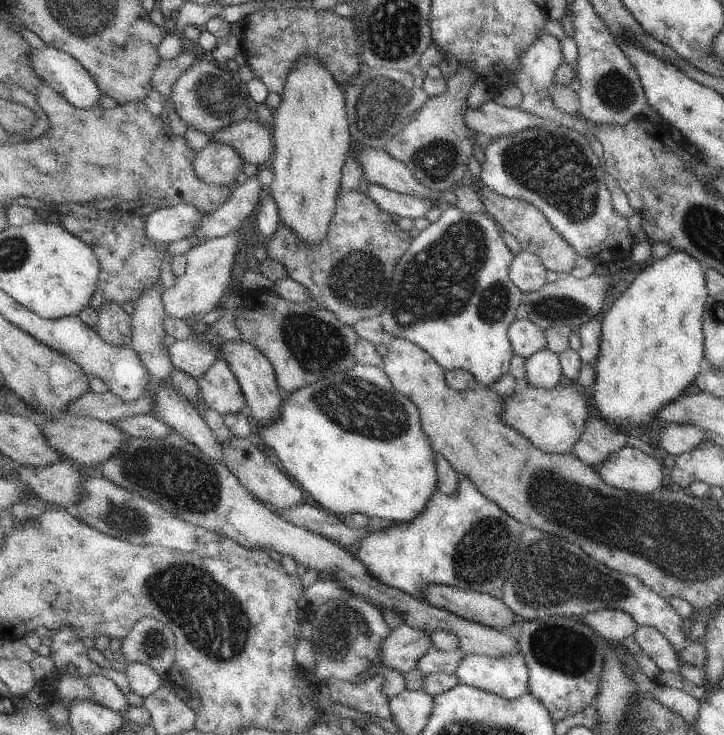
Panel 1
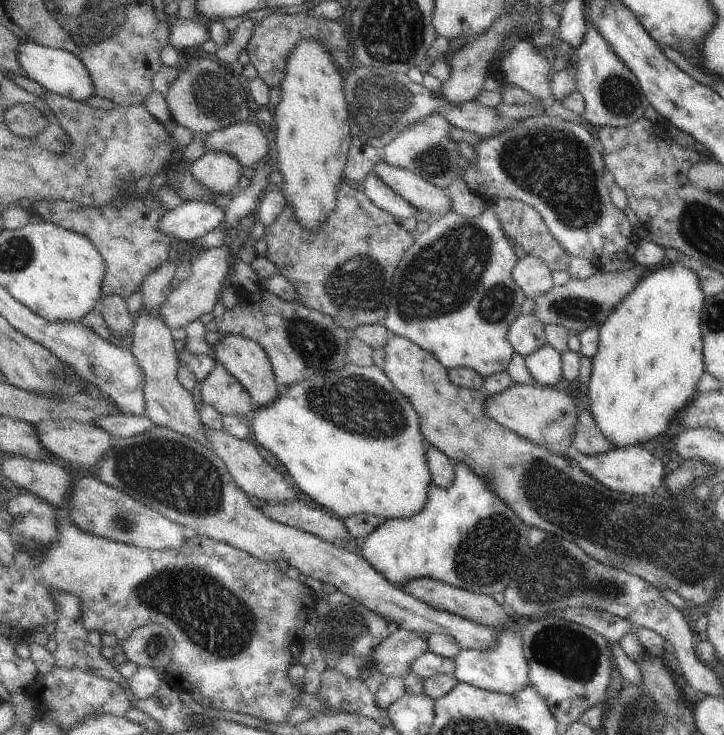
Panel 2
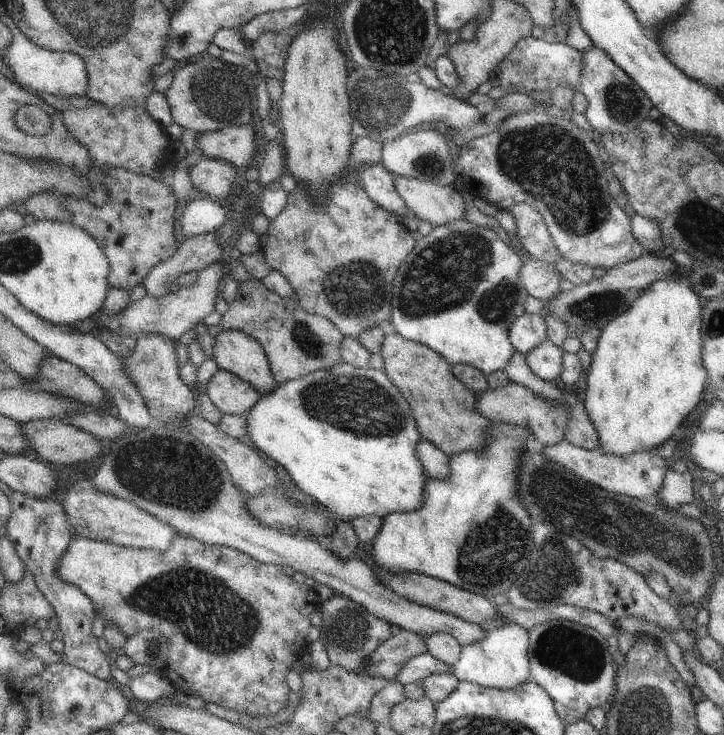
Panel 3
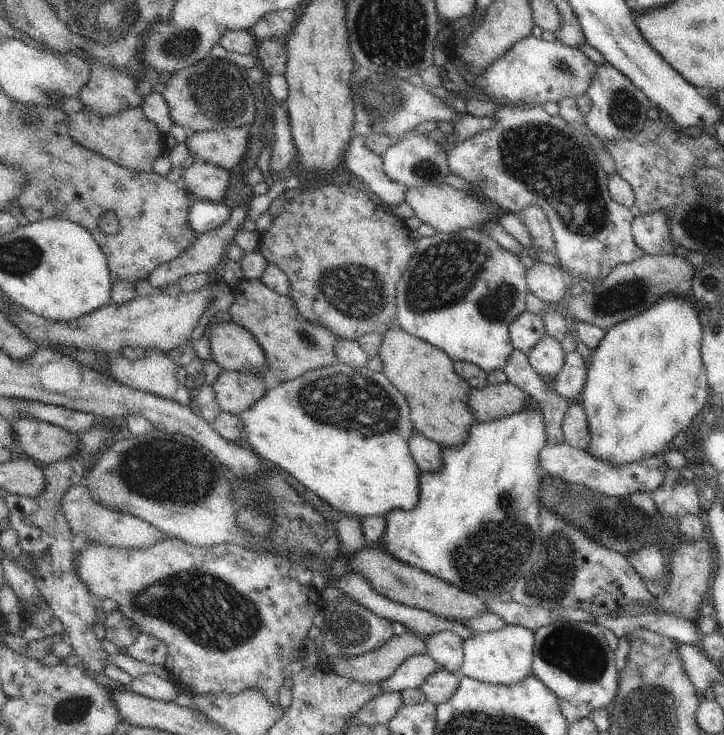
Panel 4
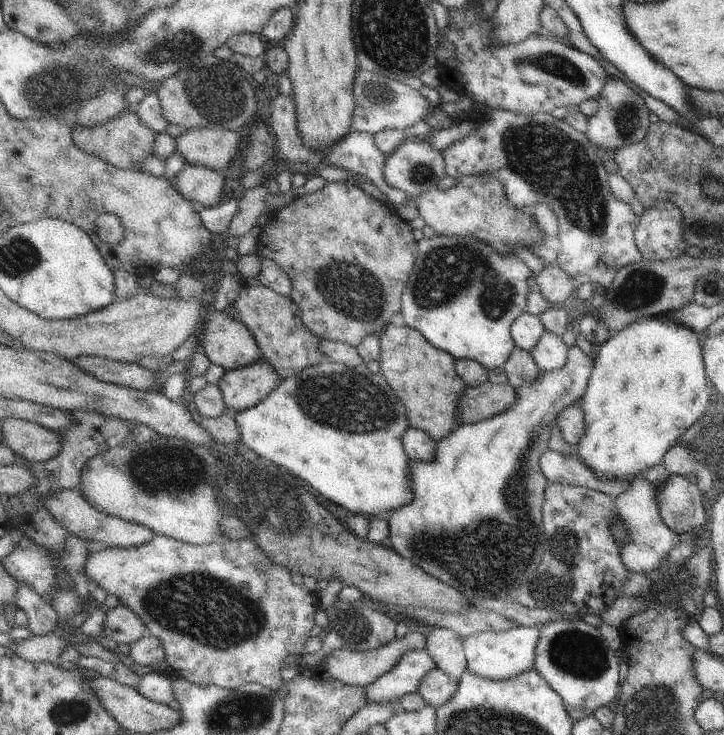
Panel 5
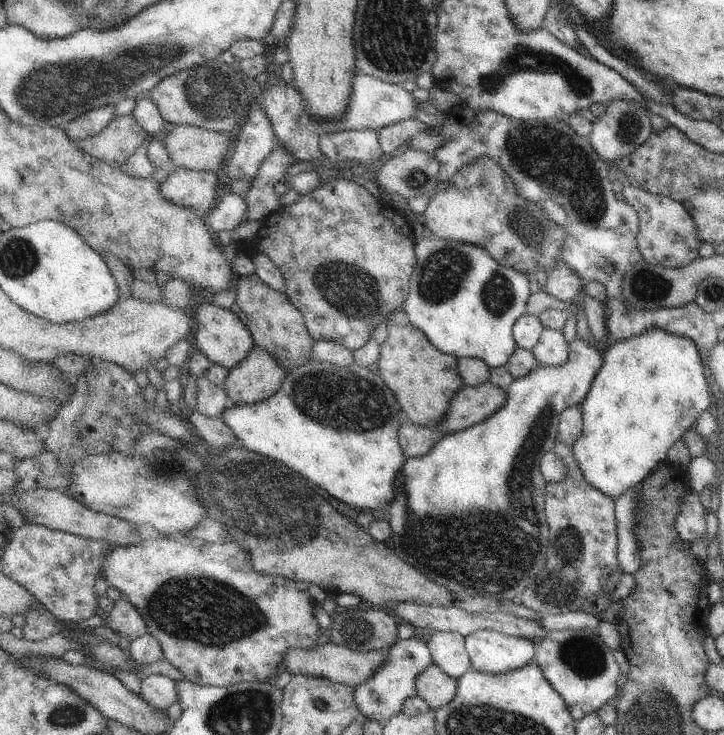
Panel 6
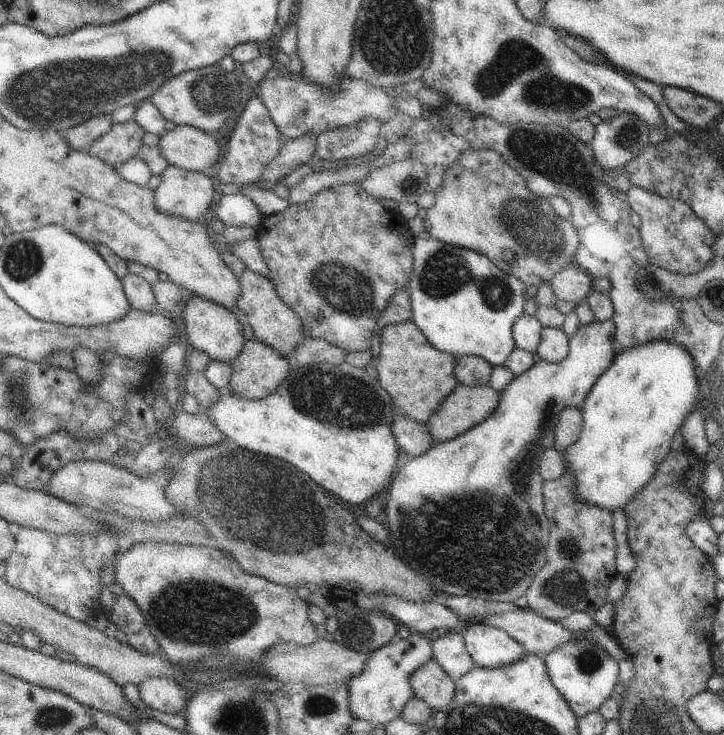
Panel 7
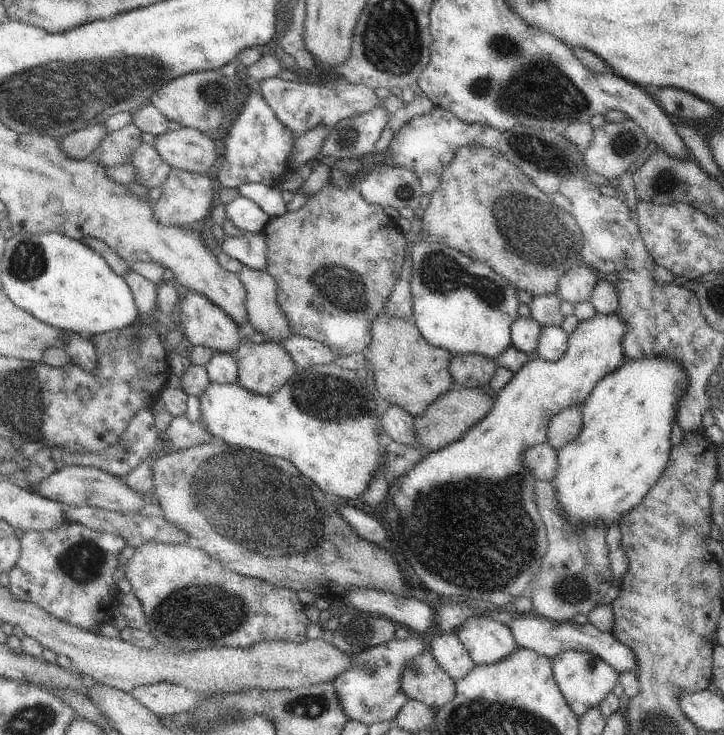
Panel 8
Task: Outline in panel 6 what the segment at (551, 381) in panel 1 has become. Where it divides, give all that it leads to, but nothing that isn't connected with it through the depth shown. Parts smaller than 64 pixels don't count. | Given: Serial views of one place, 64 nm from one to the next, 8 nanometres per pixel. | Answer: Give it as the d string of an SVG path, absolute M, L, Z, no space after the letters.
M545 329L532 352L541 366L562 366L569 356L569 343L562 331Z

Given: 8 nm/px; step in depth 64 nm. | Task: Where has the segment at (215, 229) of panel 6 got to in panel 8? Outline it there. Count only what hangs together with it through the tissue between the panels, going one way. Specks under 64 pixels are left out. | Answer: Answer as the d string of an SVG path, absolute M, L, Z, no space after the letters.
M241 195L225 206L225 212L225 218L237 228L260 235L272 218L265 214L256 202Z

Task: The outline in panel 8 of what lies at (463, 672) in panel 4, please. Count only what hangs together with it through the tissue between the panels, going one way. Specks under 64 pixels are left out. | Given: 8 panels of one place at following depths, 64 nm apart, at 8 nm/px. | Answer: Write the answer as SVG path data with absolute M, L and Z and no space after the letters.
M478 613L462 624L457 636L475 665L501 662L519 650L506 625L480 618Z

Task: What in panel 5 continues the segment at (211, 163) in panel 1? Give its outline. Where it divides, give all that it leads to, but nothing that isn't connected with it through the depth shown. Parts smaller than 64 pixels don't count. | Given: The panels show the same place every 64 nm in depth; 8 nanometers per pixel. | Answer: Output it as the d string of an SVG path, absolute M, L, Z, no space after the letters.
M186 165L173 179L174 189L199 207L219 206L224 200L224 176L215 169Z

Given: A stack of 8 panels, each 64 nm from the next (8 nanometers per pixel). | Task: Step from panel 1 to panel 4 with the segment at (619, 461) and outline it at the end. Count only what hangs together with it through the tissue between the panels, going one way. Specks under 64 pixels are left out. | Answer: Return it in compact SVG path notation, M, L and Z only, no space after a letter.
M563 443L545 446L540 453L540 468L548 477L559 477L566 483L575 483L610 497L630 497L637 493L653 493L660 486L669 470L663 458L664 453L630 463L610 463L591 456L585 449L578 449Z

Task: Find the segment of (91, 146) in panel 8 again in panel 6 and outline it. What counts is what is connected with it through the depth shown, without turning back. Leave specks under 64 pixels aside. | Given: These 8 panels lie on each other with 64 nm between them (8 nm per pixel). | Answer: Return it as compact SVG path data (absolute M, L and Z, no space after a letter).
M106 104L105 106L89 110L87 114L75 119L67 129L67 136L70 141L73 141L76 145L83 139L92 137L97 133L100 133L104 128L113 122L116 106L114 104Z

